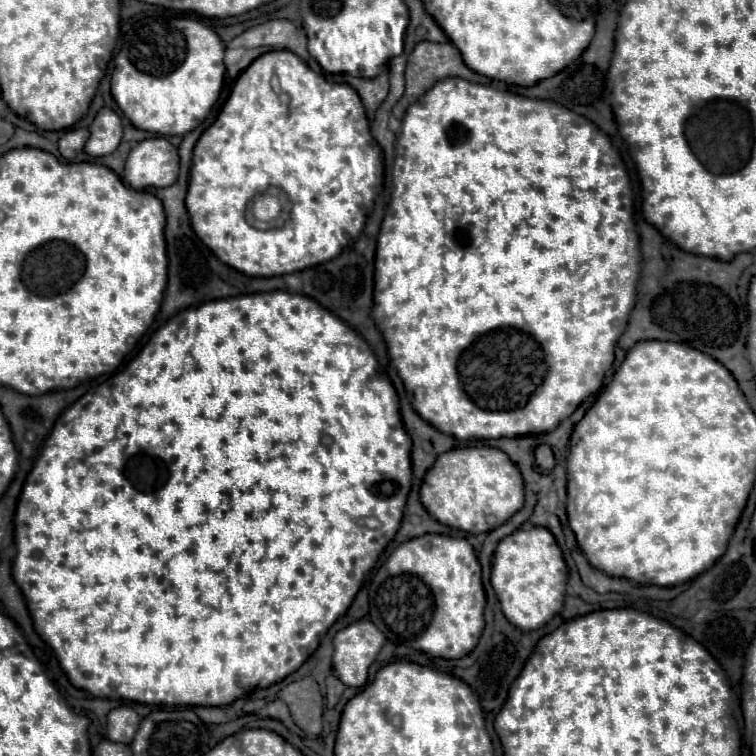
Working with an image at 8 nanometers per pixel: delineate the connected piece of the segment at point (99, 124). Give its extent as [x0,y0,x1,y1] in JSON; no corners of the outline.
[85,107,123,157]

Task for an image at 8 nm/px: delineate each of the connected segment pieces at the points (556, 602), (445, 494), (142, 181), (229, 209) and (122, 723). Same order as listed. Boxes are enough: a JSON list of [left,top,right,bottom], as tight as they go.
[[491,529,567,631],[421,447,523,533],[123,137,179,191],[187,51,384,277],[107,707,141,743]]

